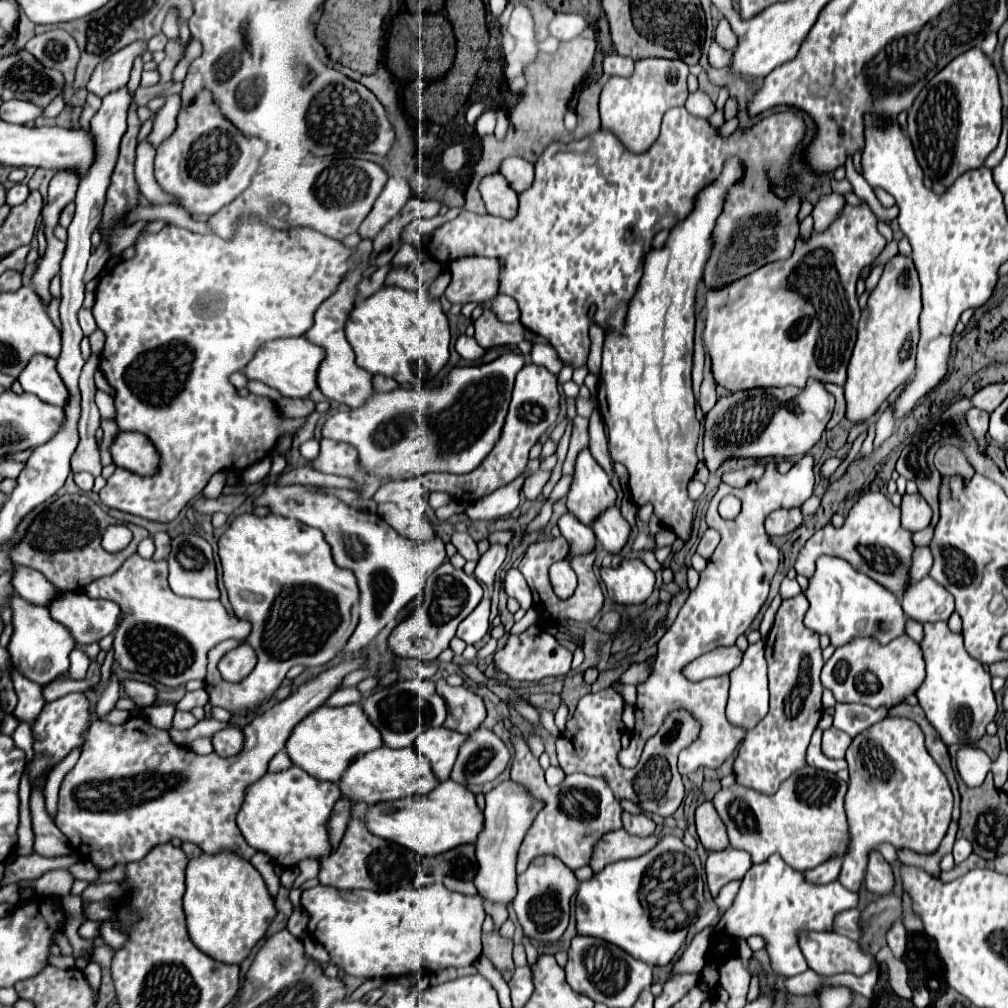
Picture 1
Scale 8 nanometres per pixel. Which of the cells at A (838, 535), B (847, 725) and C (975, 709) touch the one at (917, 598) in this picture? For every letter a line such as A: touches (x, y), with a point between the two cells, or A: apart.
A: touches (905, 591)
B: apart
C: touches (933, 622)

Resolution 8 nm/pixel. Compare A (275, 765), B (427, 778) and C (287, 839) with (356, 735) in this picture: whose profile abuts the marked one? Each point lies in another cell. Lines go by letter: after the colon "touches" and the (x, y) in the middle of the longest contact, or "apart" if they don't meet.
A: touches (288, 756)
B: touches (357, 757)
C: touches (314, 777)

